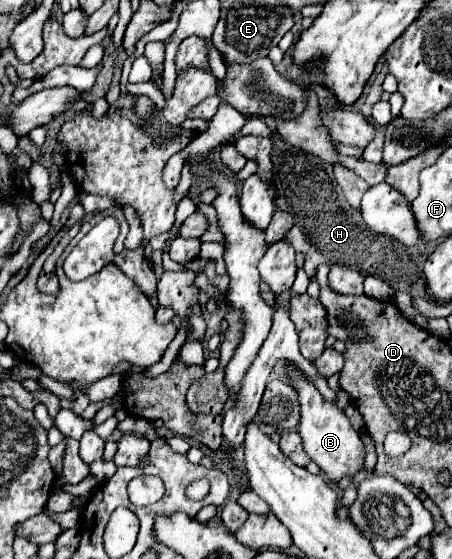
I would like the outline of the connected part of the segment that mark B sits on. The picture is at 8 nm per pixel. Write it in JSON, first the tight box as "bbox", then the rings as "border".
{"bbox":[291,372,365,482],"border":[[[291,372],[291,378],[299,392],[299,402],[301,402],[299,434],[303,438],[303,446],[309,458],[325,472],[325,476],[331,482],[339,482],[345,476],[355,476],[357,472],[361,472],[365,468],[365,448],[359,434],[353,430],[349,418],[335,404],[329,404],[319,394],[319,390],[313,384],[305,382],[299,374]]]}

